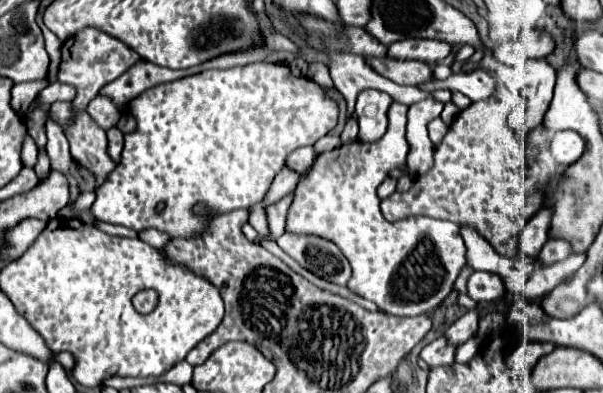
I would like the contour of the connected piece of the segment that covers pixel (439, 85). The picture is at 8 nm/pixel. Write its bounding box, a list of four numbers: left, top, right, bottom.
[419,69,495,101]

